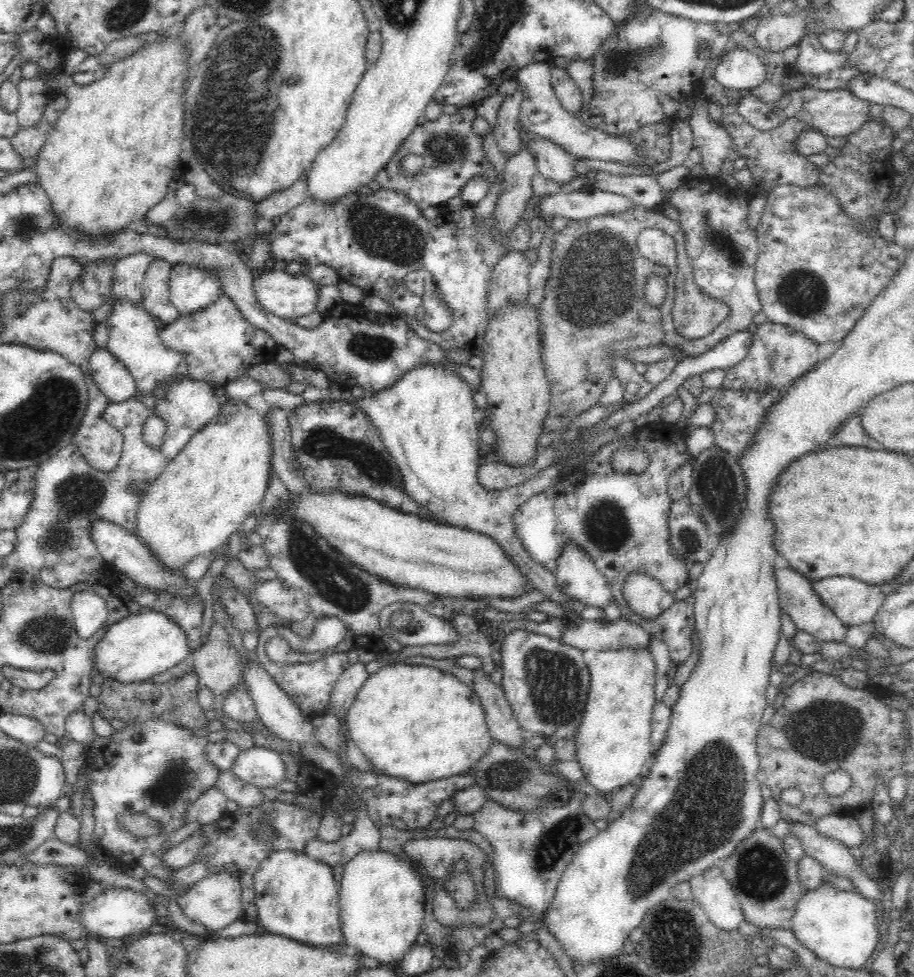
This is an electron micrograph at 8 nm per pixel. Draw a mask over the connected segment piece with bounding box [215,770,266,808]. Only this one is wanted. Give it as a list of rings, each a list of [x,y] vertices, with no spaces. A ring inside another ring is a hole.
[[[233,770],[220,771],[215,784],[238,807],[261,807],[266,801],[262,788],[244,782]]]

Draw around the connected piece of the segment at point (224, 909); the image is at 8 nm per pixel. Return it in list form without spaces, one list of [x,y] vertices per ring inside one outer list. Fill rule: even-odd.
[[[220,871],[219,873],[210,873],[208,876],[201,878],[187,890],[184,896],[178,896],[176,901],[184,916],[202,924],[215,935],[216,932],[222,930],[228,924],[242,919],[243,901],[241,900],[241,892],[239,880],[236,880],[236,877],[228,872]]]

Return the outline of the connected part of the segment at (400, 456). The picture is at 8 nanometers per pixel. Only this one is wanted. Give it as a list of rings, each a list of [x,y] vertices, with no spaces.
[[[424,362],[416,364],[412,370],[405,374],[392,386],[384,390],[373,392],[370,398],[347,398],[346,403],[352,403],[360,407],[374,428],[379,430],[384,446],[397,462],[401,470],[404,490],[414,502],[423,506],[438,522],[444,525],[450,524],[455,527],[466,528],[471,531],[481,532],[486,536],[491,536],[496,543],[502,547],[504,553],[510,557],[512,563],[518,567],[518,571],[531,585],[531,589],[539,591],[546,595],[546,599],[556,600],[556,603],[572,602],[557,587],[555,574],[548,571],[544,565],[538,564],[532,560],[532,557],[526,552],[526,549],[520,543],[520,539],[514,535],[514,525],[512,518],[516,509],[524,504],[531,496],[544,492],[553,484],[556,484],[565,474],[563,468],[566,462],[556,462],[538,473],[524,484],[513,486],[501,491],[486,491],[478,483],[478,446],[480,442],[480,432],[477,423],[477,409],[472,398],[473,389],[458,372],[451,368],[445,368],[443,364],[433,364],[433,362]]]

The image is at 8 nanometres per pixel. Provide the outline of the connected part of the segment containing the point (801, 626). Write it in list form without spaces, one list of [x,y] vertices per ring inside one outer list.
[[[792,567],[778,568],[775,570],[775,574],[781,611],[790,616],[798,631],[811,634],[820,644],[824,642],[844,644],[846,642],[847,628],[821,603],[820,598],[812,589],[811,580],[806,579],[802,573]]]

